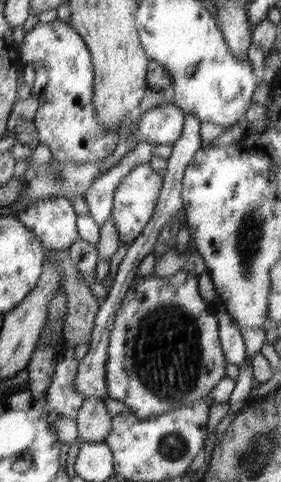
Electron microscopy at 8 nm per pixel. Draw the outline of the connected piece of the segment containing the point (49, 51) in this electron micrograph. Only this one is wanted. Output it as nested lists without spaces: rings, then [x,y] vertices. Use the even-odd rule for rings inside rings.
[[[58,18],[48,23],[38,21],[31,31],[25,33],[19,48],[21,51],[19,58],[25,65],[41,61],[49,73],[47,83],[37,95],[39,104],[33,120],[39,133],[40,144],[48,144],[53,159],[60,164],[64,164],[64,162],[84,164],[111,156],[116,150],[122,134],[119,134],[118,130],[106,130],[99,121],[99,117],[95,115],[93,56],[79,32],[68,22]]]

